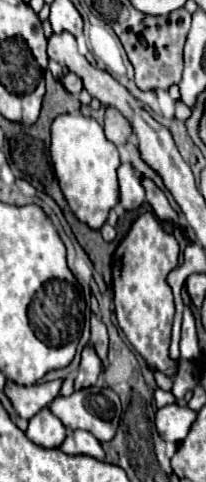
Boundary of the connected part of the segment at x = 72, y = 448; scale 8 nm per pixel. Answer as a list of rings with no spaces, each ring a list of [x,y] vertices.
[[[69,430],[67,438],[63,440],[63,444],[59,446],[65,454],[87,454],[93,456],[97,460],[105,460],[103,448],[99,444],[99,440],[93,434],[87,434],[85,430]]]

